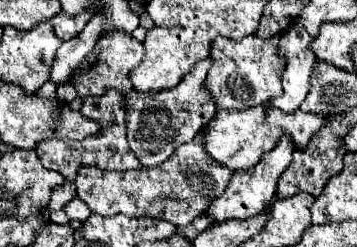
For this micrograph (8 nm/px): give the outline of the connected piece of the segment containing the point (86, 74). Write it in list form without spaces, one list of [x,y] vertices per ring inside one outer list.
[[[124,30],[108,32],[96,42],[96,48],[84,58],[84,62],[78,68],[74,68],[70,84],[78,90],[82,98],[102,96],[110,88],[116,88],[126,96],[132,90],[128,76],[142,62],[142,56],[144,56],[144,44],[138,42],[134,36],[130,36],[130,32]]]

